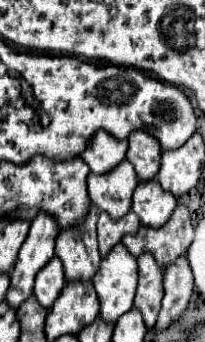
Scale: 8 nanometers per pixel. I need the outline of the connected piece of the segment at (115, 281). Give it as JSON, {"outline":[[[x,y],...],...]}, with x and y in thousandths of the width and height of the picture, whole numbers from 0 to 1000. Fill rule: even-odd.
{"outline":[[[585,711],[556,722],[478,798],[459,804],[459,845],[488,874],[488,933],[517,944],[566,944],[585,921],[644,904],[654,845],[673,816],[663,757],[615,740],[615,722]]]}

